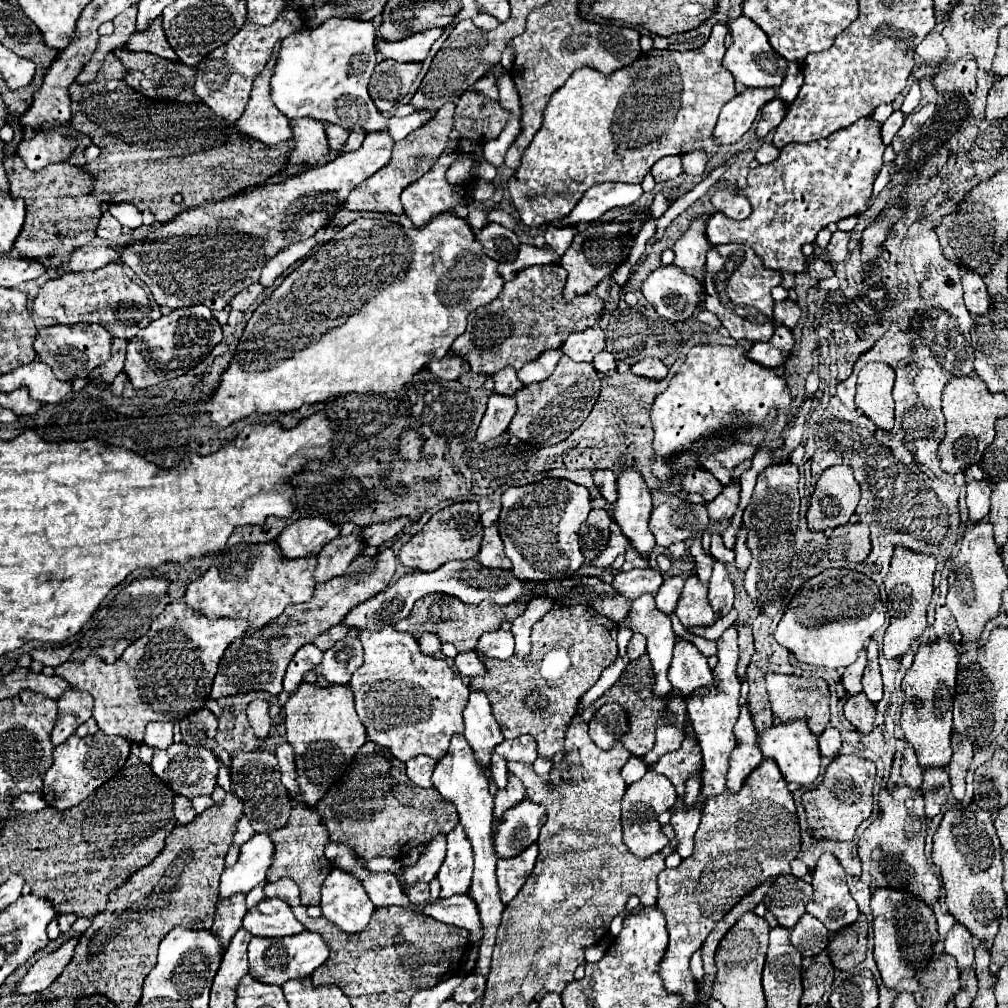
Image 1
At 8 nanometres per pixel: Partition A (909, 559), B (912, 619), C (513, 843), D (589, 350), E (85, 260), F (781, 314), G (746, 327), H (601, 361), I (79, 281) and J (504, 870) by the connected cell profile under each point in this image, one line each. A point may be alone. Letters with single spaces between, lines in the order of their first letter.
A B
C
D
E
F
G
H
I
J

